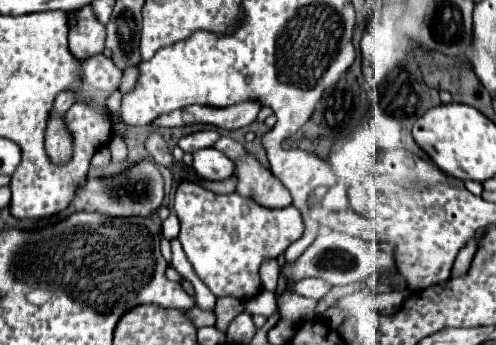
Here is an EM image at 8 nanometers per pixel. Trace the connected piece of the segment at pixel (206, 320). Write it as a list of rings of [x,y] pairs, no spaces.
[[[199,307],[186,310],[186,315],[189,317],[197,328],[204,326],[213,326],[216,322],[215,313],[211,311],[201,310]]]

